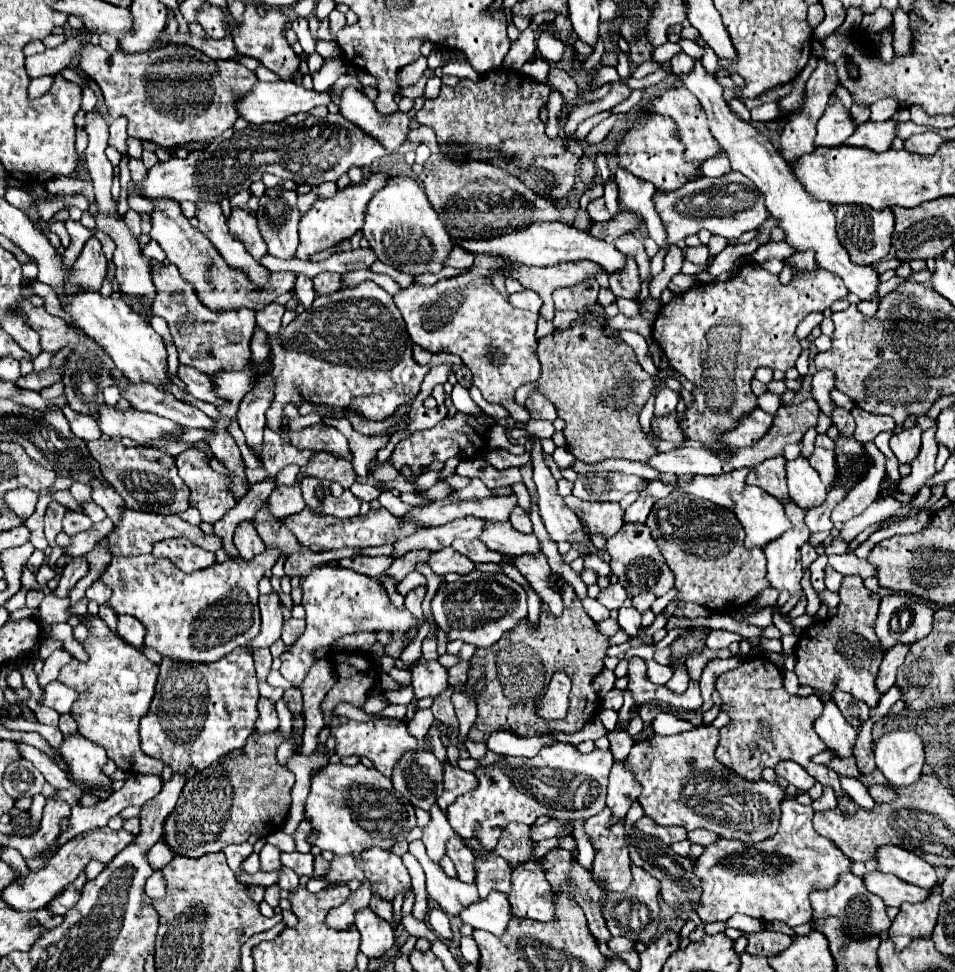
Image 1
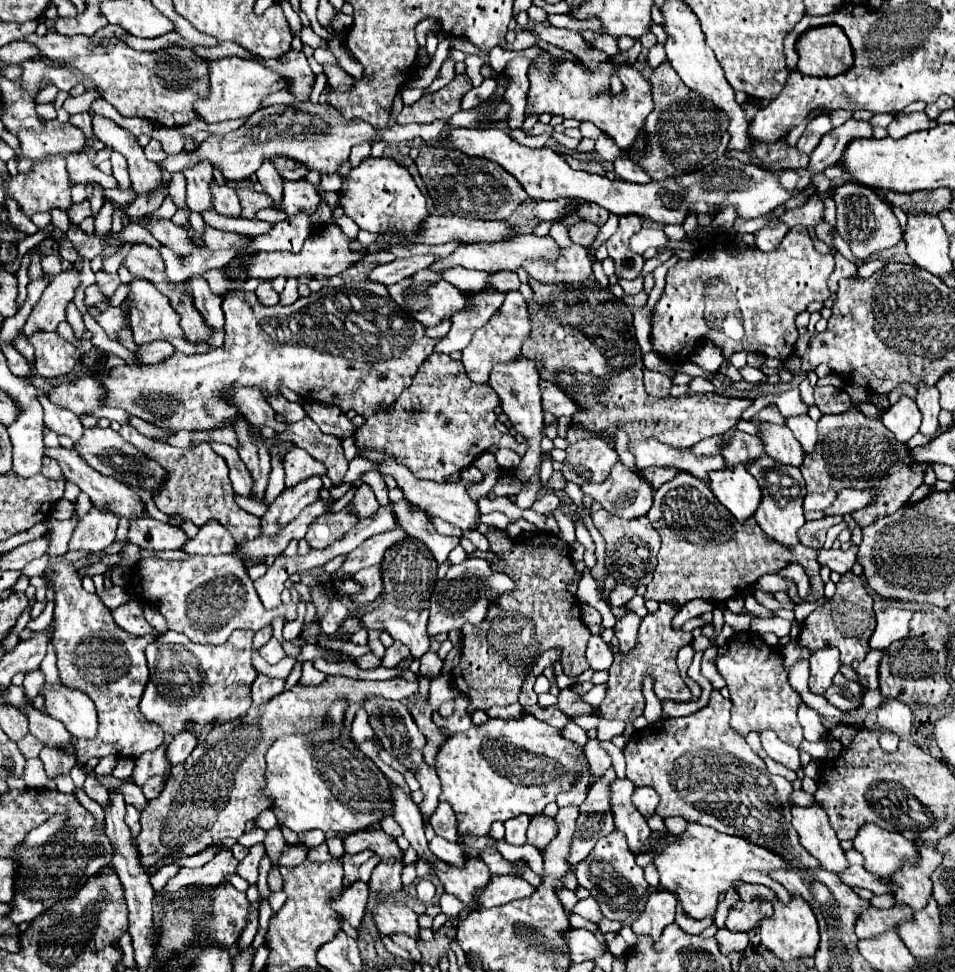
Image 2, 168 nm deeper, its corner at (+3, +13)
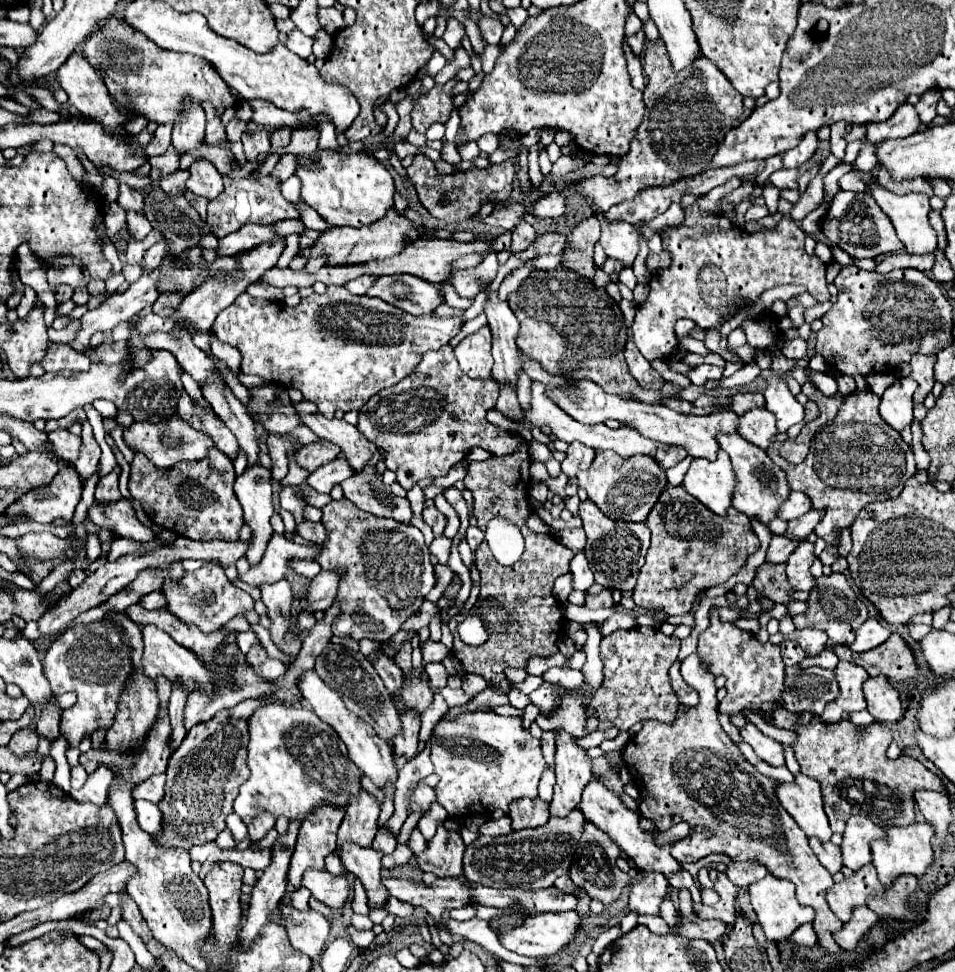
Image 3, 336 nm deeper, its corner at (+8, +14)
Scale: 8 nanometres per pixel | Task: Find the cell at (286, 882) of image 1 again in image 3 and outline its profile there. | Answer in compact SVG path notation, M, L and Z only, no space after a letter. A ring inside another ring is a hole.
M259 814L253 818L253 822L247 826L249 828L249 838L253 842L259 842L265 838L265 834L275 826L275 818L269 818L269 814Z

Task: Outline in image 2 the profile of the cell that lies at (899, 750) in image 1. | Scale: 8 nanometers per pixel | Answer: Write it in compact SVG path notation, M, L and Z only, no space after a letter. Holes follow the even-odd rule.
M890 699L878 707L878 723L882 729L892 731L896 735L910 735L912 729L912 711L906 703L898 699Z

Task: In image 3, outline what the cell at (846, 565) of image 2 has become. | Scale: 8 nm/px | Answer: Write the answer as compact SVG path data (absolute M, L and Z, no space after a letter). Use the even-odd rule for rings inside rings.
M801 542L799 548L789 556L787 560L787 576L789 582L795 590L810 592L817 589L815 579L811 574L811 564L817 560L813 544L811 542Z

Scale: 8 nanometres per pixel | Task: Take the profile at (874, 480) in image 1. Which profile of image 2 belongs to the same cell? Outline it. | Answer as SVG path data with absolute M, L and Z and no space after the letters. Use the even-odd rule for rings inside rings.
M834 491L806 493L806 497L804 497L804 511L824 511L834 499L836 499Z

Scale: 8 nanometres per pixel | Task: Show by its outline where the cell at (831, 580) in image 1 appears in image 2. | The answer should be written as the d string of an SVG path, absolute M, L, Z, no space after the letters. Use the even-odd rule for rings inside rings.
M678 473L672 481L666 481L660 489L656 489L654 505L646 515L658 535L662 537L662 547L658 551L658 565L654 569L654 579L646 587L644 599L654 599L658 603L674 603L676 607L682 607L684 603L692 599L704 599L710 603L722 603L738 593L744 593L750 585L754 585L762 575L766 573L778 573L790 563L800 563L810 579L810 593L804 599L814 602L824 597L824 581L820 577L820 565L816 561L816 551L810 547L804 547L798 543L794 551L786 551L784 547L778 547L774 539L764 535L764 531L754 523L754 519L748 519L746 523L734 523L734 517L714 499L712 491L704 481L690 473Z

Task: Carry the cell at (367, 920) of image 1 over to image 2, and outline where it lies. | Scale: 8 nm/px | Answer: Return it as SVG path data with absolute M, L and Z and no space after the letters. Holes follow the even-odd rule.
M358 879L350 887L344 887L338 895L334 895L334 899L330 899L330 907L334 907L334 911L338 911L356 929L364 917L366 901L368 885Z

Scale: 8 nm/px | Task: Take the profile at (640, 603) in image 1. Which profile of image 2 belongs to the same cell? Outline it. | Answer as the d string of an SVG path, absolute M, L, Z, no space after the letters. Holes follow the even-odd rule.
M623 583L614 585L612 591L610 591L610 605L612 607L622 607L634 597L634 593L636 591L632 587L626 587Z

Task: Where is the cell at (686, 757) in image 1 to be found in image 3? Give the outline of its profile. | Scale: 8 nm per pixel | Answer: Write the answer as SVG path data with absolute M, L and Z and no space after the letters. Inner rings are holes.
M691 654L681 662L681 676L699 692L699 704L685 710L669 724L657 720L645 722L643 730L633 736L641 740L631 740L629 754L623 756L641 790L639 808L642 817L655 820L659 830L671 828L673 816L681 816L689 826L699 824L709 828L709 832L701 834L690 830L687 838L674 844L671 854L679 863L693 863L707 854L725 853L739 864L757 862L773 876L791 880L797 888L797 900L811 906L817 914L813 920L817 944L831 954L841 954L843 950L833 940L833 934L843 928L843 922L829 910L825 898L829 888L835 884L833 876L809 848L805 832L777 800L775 790L779 782L759 774L721 728L717 688L713 682L715 676L701 666L697 654Z

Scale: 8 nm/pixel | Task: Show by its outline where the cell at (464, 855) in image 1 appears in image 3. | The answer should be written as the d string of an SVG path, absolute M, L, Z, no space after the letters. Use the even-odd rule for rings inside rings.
M419 782L411 794L411 802L409 802L409 810L411 812L429 812L429 806L437 800L437 794L433 788L429 788L427 784Z

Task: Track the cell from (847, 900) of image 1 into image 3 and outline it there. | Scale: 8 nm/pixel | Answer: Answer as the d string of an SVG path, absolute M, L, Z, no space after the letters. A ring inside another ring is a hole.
M803 774L795 776L793 784L781 784L777 788L777 798L783 808L793 816L793 820L801 826L807 838L817 838L819 842L831 840L831 826L827 814L823 810L823 798L819 784Z

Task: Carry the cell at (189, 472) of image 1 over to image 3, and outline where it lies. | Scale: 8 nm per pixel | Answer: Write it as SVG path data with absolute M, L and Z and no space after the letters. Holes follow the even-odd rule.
M211 448L207 458L197 462L177 462L171 468L155 468L151 460L145 454L135 454L135 460L131 464L131 476L129 476L129 492L133 498L137 498L147 512L147 516L159 524L161 528L167 528L179 536L187 536L191 540L239 540L239 530L245 524L243 510L233 494L233 482L235 482L235 470L229 458L221 454L217 448Z

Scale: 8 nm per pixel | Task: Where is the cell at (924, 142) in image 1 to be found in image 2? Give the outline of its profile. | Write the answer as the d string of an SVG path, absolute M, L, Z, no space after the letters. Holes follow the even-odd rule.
M898 113L892 123L886 127L888 135L894 139L902 139L910 133L922 131L922 129L930 129L934 123L928 119L926 113Z

